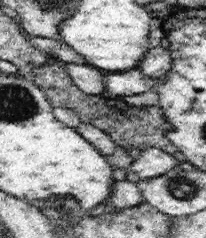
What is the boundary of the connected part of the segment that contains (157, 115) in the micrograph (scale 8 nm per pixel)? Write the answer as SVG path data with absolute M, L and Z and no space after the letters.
M40 60L39 66L32 68L33 82L41 88L52 107L67 107L77 113L84 123L90 123L104 130L118 146L130 151L132 147L138 147L141 151L148 147L158 147L162 151L174 155L179 149L167 138L171 130L169 121L165 118L160 106L136 107L128 105L126 101L118 97L107 97L103 94L92 95L84 93L70 77L64 68L64 64L55 61L51 64Z

